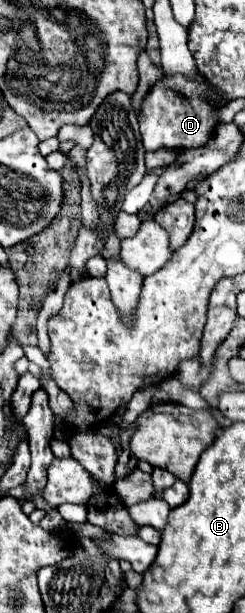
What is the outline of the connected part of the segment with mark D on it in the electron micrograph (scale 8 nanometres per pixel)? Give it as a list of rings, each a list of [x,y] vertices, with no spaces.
[[[162,77],[144,97],[140,111],[140,133],[146,151],[202,147],[216,127],[216,105],[196,93],[196,85],[186,77]]]

